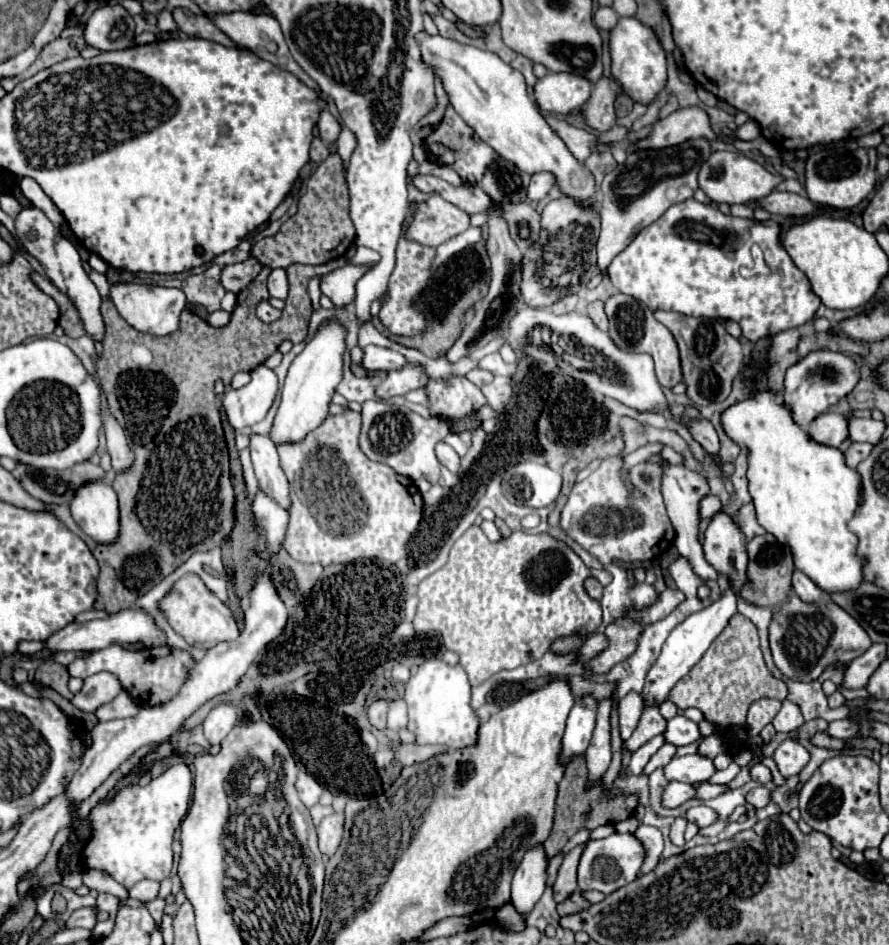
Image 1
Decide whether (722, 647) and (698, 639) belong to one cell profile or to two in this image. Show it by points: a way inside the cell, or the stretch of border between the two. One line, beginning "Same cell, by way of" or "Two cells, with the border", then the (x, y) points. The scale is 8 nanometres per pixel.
Two cells, with the border (693, 667), (704, 656), (704, 653), (707, 653), (708, 647), (722, 633), (724, 627), (728, 625), (728, 621), (731, 621)

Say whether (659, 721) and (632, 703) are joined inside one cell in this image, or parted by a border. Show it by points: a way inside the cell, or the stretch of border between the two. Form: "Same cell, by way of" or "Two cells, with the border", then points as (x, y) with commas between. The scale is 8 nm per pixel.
Two cells, with the border (625, 742), (636, 730), (646, 705)

